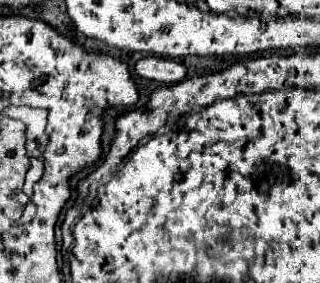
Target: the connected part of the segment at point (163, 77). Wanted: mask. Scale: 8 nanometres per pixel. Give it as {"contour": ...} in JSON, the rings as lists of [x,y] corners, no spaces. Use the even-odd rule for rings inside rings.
{"contour":[[[143,57],[135,65],[135,73],[143,79],[151,79],[159,83],[179,83],[185,77],[185,65],[175,59]]]}

